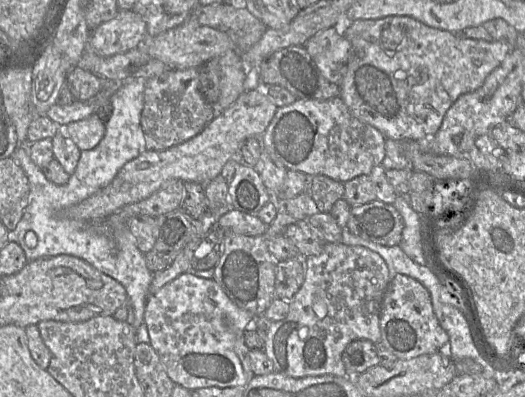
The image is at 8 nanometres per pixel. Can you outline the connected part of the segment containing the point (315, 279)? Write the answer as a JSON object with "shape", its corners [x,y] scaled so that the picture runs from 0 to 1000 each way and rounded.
{"shape":[[[651,610],[621,612],[611,640],[581,650],[583,693],[568,736],[550,756],[550,788],[541,806],[512,809],[501,793],[486,798],[480,821],[503,851],[503,887],[520,912],[524,937],[558,952],[636,945],[663,950],[651,912],[651,889],[674,856],[724,859],[724,781],[731,738],[741,718],[741,680],[731,652],[691,620]]]}

